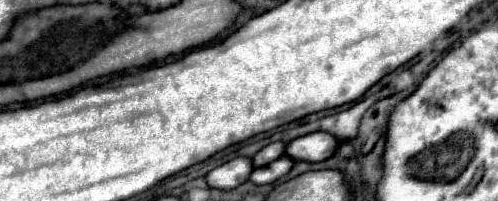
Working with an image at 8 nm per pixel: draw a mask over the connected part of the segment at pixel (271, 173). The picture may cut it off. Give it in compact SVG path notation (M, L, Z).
M281 157L281 159L273 161L273 163L265 165L265 167L257 167L257 169L251 173L249 179L251 179L255 185L275 183L275 181L279 181L281 177L285 177L285 175L291 171L293 163L295 163L295 161L289 159L289 157Z

